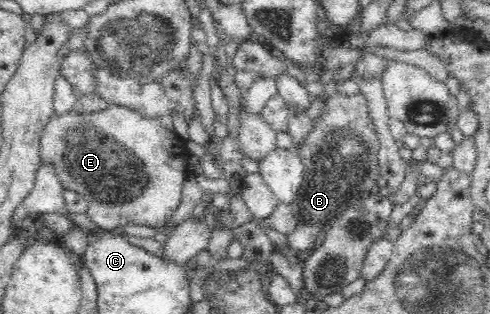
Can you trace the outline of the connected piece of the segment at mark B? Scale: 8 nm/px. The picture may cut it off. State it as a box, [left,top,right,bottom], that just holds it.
[286,92,380,251]

